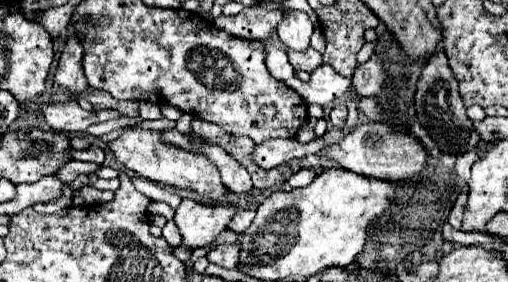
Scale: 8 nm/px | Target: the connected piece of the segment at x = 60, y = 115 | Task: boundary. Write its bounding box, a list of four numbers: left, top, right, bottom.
[40,100,120,132]

